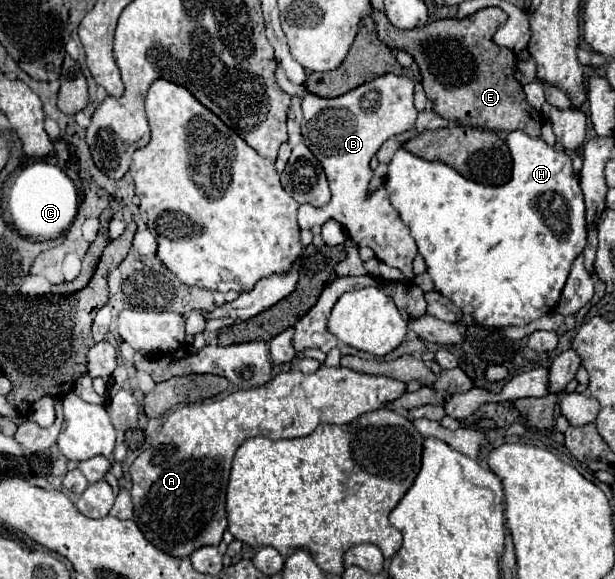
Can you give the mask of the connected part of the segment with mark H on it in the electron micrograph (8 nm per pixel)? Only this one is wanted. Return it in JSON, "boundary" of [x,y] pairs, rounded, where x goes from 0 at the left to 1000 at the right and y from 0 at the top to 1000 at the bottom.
{"boundary":[[[831,226],[824,233],[824,250],[831,261],[831,271],[837,271],[834,282],[834,295],[831,295],[831,309],[818,320],[779,320],[772,313],[756,309],[753,302],[746,302],[737,288],[717,282],[717,278],[691,278],[659,257],[649,257],[639,268],[639,278],[633,282],[633,316],[626,316],[626,326],[636,340],[636,354],[649,364],[652,382],[665,392],[672,413],[678,416],[681,437],[691,447],[694,458],[694,472],[701,475],[704,489],[707,489],[707,503],[714,503],[717,509],[724,509],[727,516],[733,516],[737,523],[743,523],[743,530],[753,534],[756,544],[769,544],[769,551],[782,561],[792,565],[824,565],[824,561],[857,561],[870,551],[876,551],[886,537],[896,537],[912,513],[915,492],[922,485],[925,465],[932,447],[948,434],[951,427],[951,351],[948,351],[948,337],[945,337],[945,323],[938,316],[938,309],[932,306],[932,288],[928,288],[928,275],[919,261],[906,261],[899,254],[893,254],[880,237],[860,237],[850,226]]]}

